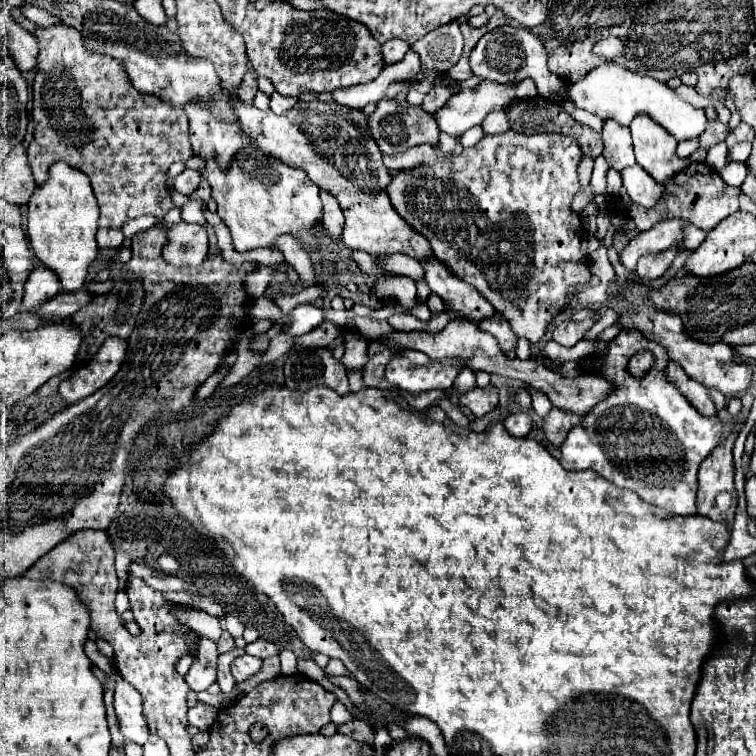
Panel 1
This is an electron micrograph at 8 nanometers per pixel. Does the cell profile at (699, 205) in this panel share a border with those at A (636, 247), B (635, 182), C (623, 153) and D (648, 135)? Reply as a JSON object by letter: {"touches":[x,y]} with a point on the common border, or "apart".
{"A":{"touches":[664,220]},"B":{"touches":[656,202]},"C":"apart","D":{"touches":[679,171]}}

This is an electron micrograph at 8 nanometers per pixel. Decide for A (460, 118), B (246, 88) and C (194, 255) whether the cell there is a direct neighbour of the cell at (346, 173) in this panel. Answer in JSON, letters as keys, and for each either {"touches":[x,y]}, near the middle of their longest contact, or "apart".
{"A":"apart","B":{"touches":[242,100]},"C":"apart"}

